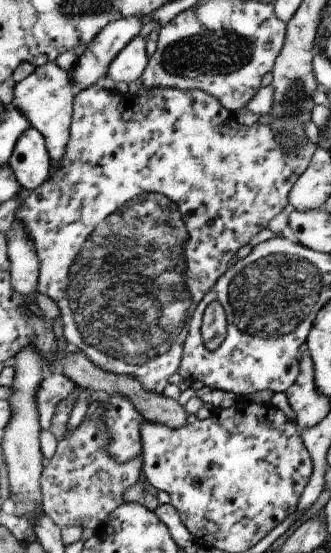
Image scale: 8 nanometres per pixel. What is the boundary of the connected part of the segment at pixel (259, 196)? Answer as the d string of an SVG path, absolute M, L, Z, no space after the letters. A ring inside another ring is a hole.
M91 85L76 93L74 105L70 139L67 151L63 153L65 157L59 163L61 167L55 173L50 172L49 179L30 193L19 211L19 219L35 241L39 259L42 260L39 292L51 297L60 308L64 339L69 346L83 351L100 369L119 375L133 375L143 383L147 391L159 395L165 389L169 375L173 375L175 369L180 369L183 339L189 331L193 309L235 261L237 250L259 231L267 228L269 220L288 205L287 195L293 183L309 165L315 145L305 138L303 141L295 141L295 145L287 147L287 153L283 153L283 147L275 139L276 128L272 130L268 125L259 124L243 127L235 121L234 113L223 107L214 96L199 90L159 87L152 88L147 95L134 95L130 91L123 94L114 90L107 91L101 85Z

